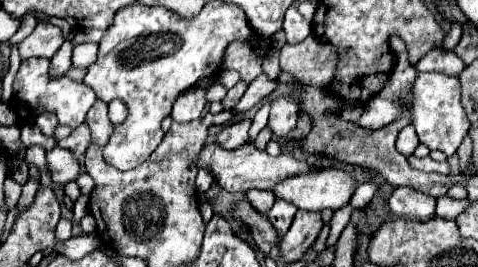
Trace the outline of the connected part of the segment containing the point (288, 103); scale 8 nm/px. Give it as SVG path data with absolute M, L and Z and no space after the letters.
M289 97L275 99L271 103L271 115L269 115L267 127L271 129L271 133L275 137L285 137L295 127L297 115L299 115L299 103L297 101L293 101Z

